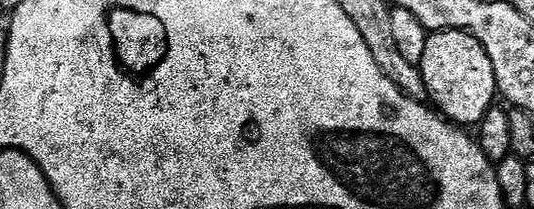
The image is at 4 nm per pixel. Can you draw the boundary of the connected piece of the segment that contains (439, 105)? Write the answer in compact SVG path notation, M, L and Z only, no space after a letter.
M459 29L430 33L420 68L433 108L459 127L477 126L495 104L498 84L492 59L488 59L488 51L471 33Z

